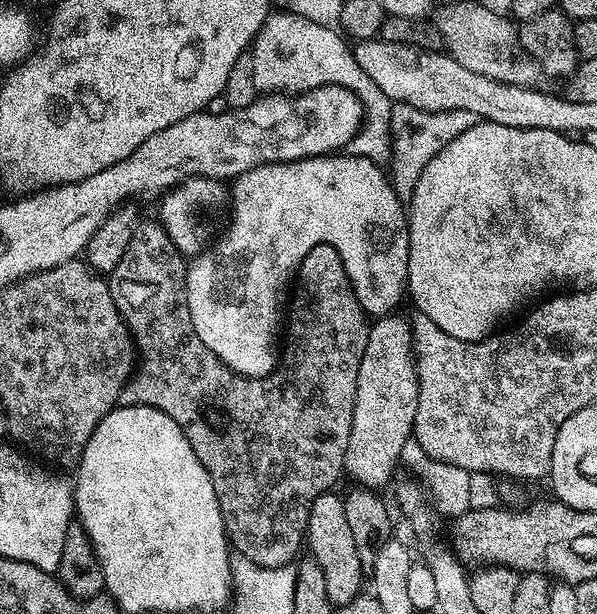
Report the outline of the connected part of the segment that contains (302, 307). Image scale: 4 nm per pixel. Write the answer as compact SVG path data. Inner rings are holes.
M142 220L132 232L132 240L128 240L128 252L124 252L120 264L116 264L114 271L108 275L112 300L122 314L122 321L130 329L130 337L134 339L136 354L140 359L130 381L123 385L121 405L151 406L167 414L182 429L188 444L194 449L200 464L206 469L212 480L212 488L216 492L216 500L220 504L222 523L226 525L229 541L235 551L238 549L239 555L252 560L258 566L267 566L268 568L291 565L299 557L298 549L303 549L308 516L312 512L312 504L316 500L316 496L331 493L335 489L334 485L337 484L338 477L341 479L344 474L348 432L352 428L352 408L356 400L356 376L360 371L361 357L364 356L364 348L368 344L370 332L368 315L358 303L358 297L352 288L348 272L344 268L344 260L340 260L340 252L334 246L329 246L327 242L321 242L316 248L312 248L312 252L308 252L308 256L304 256L304 260L298 265L296 281L292 286L292 297L288 302L290 359L283 366L281 363L266 378L245 378L243 374L229 370L210 351L208 344L204 344L204 340L200 340L200 336L196 336L196 328L192 324L192 316L188 312L186 267L187 263L184 261L183 254L178 251L161 221L146 222L146 220Z

